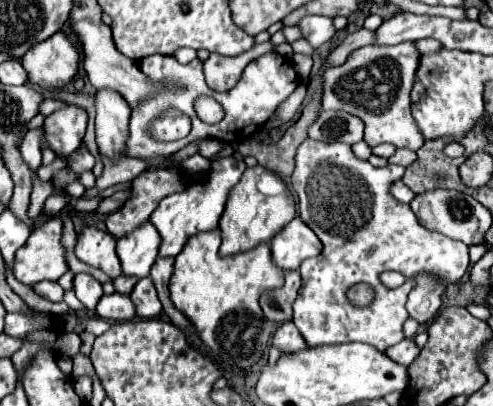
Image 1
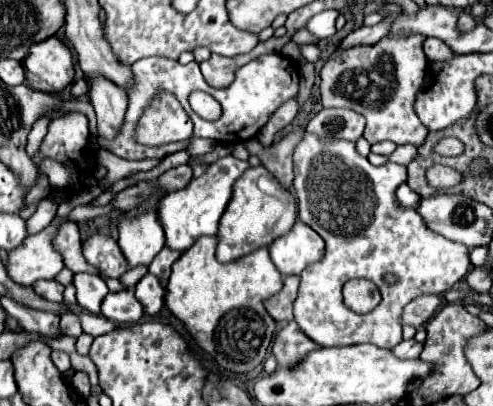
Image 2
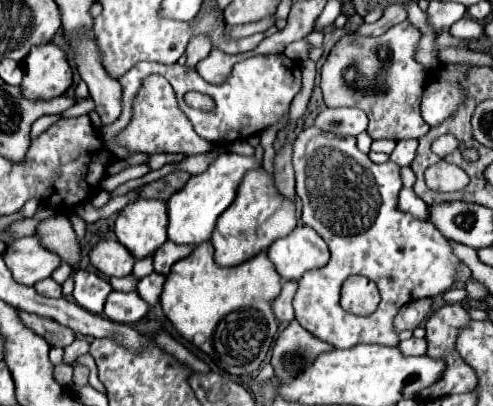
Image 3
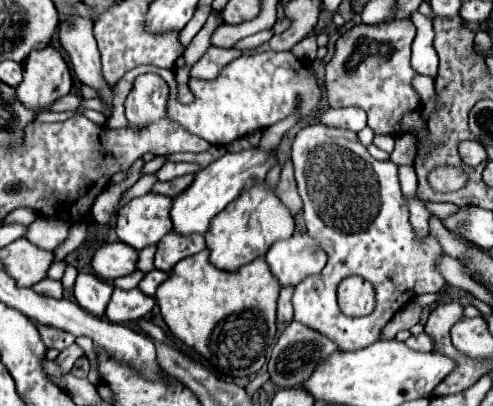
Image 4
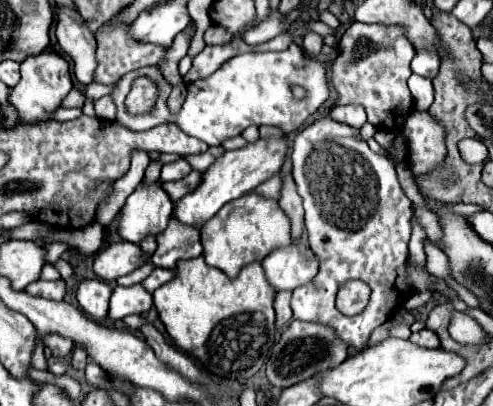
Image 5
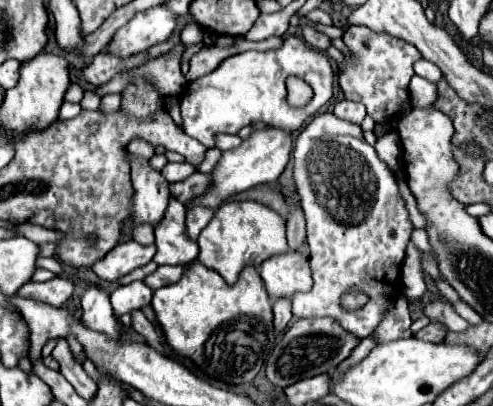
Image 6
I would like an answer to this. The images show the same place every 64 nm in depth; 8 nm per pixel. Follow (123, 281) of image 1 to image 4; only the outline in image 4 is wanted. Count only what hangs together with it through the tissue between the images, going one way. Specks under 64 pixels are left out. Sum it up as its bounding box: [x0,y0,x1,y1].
[136,248,156,274]

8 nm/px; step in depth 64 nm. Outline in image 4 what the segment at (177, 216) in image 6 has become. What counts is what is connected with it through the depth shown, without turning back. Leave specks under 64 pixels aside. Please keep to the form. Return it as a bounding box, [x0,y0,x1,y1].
[154,232,206,272]

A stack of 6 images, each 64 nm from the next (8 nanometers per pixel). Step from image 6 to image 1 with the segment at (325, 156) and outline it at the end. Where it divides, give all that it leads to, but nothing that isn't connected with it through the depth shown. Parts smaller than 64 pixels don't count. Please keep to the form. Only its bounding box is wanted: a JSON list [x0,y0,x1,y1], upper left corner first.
[292,140,470,352]

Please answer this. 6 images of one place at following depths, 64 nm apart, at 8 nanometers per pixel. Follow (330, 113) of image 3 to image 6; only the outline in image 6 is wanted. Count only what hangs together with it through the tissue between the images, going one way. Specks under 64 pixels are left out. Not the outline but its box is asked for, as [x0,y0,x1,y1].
[334,100,366,124]

